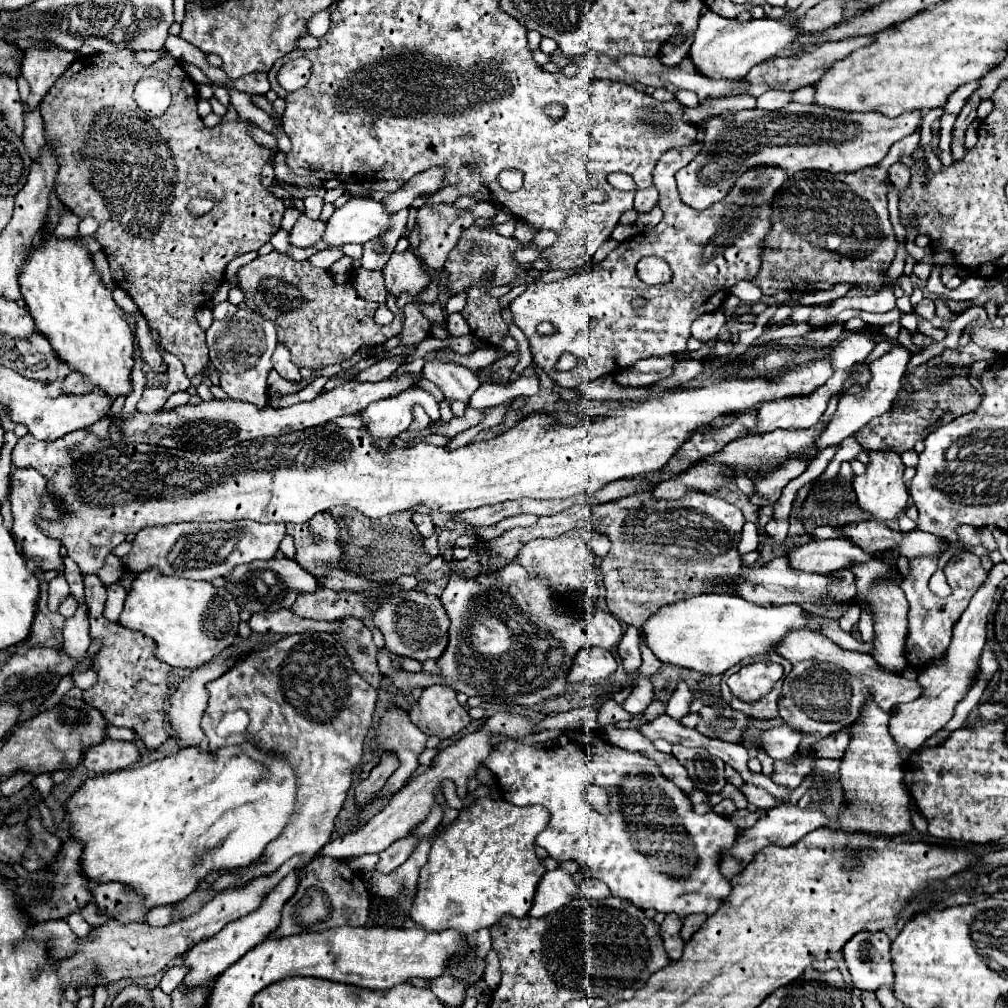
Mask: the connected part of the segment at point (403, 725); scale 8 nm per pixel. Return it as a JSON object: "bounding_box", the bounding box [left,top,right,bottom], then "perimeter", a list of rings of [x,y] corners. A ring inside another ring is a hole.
{"bounding_box":[376,707,429,797],"perimeter":[[[393,707],[385,711],[376,733],[376,749],[387,749],[393,753],[397,751],[401,767],[389,777],[387,787],[377,797],[395,793],[409,781],[409,777],[419,767],[419,755],[423,753],[427,739],[429,737],[411,723],[405,711]]]}

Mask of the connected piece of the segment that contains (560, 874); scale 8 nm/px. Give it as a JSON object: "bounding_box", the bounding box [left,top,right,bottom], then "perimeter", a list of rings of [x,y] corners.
{"bounding_box":[531,869,581,917],"perimeter":[[[563,869],[547,871],[537,887],[535,901],[531,907],[531,917],[545,917],[579,895],[581,895],[581,889],[571,879],[569,873],[565,873]]]}

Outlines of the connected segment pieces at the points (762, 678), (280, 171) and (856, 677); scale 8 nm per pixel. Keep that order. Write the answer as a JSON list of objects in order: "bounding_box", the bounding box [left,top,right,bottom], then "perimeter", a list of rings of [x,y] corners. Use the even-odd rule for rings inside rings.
[{"bounding_box":[727,661,783,702],"perimeter":[[[755,661],[743,665],[727,679],[732,693],[745,702],[753,702],[768,694],[781,679],[783,667],[773,661]]]},{"bounding_box":[274,152,323,189],"perimeter":[[[283,152],[279,153],[274,160],[274,171],[275,171],[275,178],[280,182],[294,185],[294,186],[307,186],[312,189],[323,188],[323,185],[319,187],[315,187],[310,185],[309,181],[303,177],[295,175],[287,166],[284,161],[285,154]]]},{"bounding_box":[771,631,921,789],"perimeter":[[[795,631],[793,635],[789,635],[789,639],[785,639],[781,647],[777,647],[777,653],[781,657],[789,657],[789,661],[793,663],[793,671],[783,681],[783,691],[779,697],[779,715],[781,719],[787,721],[787,725],[805,731],[805,739],[801,741],[801,747],[805,749],[799,751],[797,761],[793,763],[777,761],[773,765],[775,769],[771,779],[785,787],[793,789],[799,787],[803,777],[813,771],[817,759],[811,755],[811,747],[807,745],[813,745],[853,725],[867,703],[875,703],[885,713],[889,713],[893,707],[911,703],[913,699],[917,699],[917,695],[921,695],[921,687],[917,685],[917,681],[907,681],[905,677],[893,671],[885,671],[869,653],[845,651],[839,645],[835,645],[831,639],[817,635],[813,631]],[[797,647],[815,649],[815,653],[807,655],[807,651],[805,653],[799,651],[797,655]],[[801,657],[813,657],[813,659],[799,661]]]}]

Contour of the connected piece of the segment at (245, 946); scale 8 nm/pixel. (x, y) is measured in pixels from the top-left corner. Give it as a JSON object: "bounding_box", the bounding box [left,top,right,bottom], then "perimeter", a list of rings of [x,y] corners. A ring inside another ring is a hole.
{"bounding_box":[183,875,297,987],"perimeter":[[[287,875],[267,897],[265,897],[265,903],[245,915],[245,919],[237,919],[233,923],[227,923],[225,929],[221,929],[221,933],[217,933],[213,939],[207,939],[207,941],[201,941],[197,943],[193,949],[189,949],[185,953],[185,965],[189,967],[189,973],[185,975],[183,979],[183,985],[187,987],[195,987],[195,985],[213,985],[215,977],[221,975],[229,965],[233,965],[237,959],[241,959],[249,949],[253,949],[255,945],[259,945],[267,935],[269,931],[273,931],[273,927],[279,923],[279,917],[281,917],[281,907],[285,905],[285,899],[289,899],[289,895],[293,895],[293,891],[297,889],[297,875]]]}

